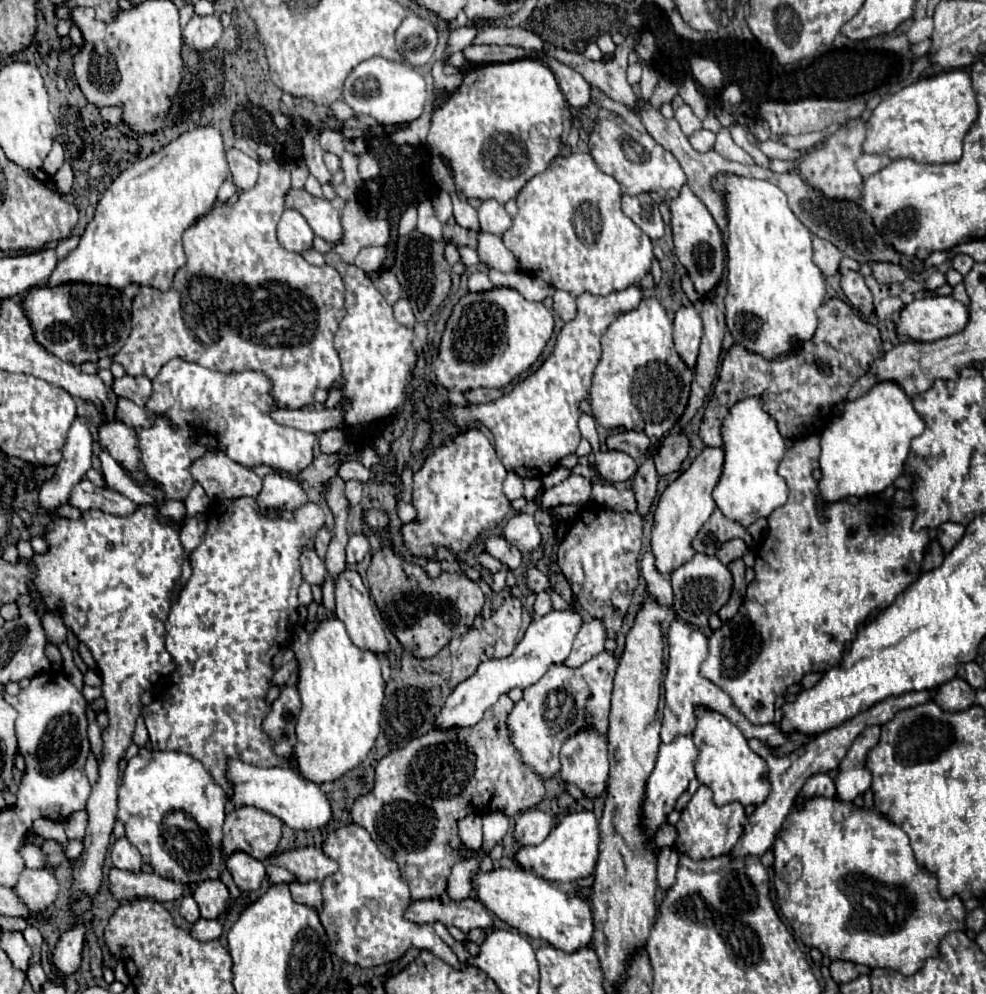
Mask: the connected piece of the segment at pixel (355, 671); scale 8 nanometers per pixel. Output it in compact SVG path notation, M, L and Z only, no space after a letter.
M338 618L320 622L313 633L302 627L295 630L290 648L298 656L298 690L302 698L294 748L298 770L308 782L334 782L366 760L380 732L384 702L380 662L372 652L362 652L352 644Z

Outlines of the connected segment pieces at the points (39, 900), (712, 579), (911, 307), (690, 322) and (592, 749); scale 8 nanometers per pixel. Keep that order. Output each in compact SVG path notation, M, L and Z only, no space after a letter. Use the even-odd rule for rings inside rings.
M24 870L14 892L34 912L44 912L58 898L58 880L50 870Z
M696 554L690 562L686 562L682 568L672 572L672 590L674 590L674 610L678 614L678 618L686 620L692 626L698 628L708 628L708 618L714 614L718 614L718 610L722 608L722 604L726 604L726 600L730 600L730 592L732 592L732 576L728 566L724 566L718 558L714 556L704 556L704 554Z
M924 296L904 306L896 330L918 342L936 342L962 332L968 320L968 306L960 300L952 296Z
M694 306L680 308L674 318L674 344L688 368L694 368L702 338L702 320Z
M594 728L568 738L560 750L560 778L578 786L588 800L596 800L608 782L608 742Z

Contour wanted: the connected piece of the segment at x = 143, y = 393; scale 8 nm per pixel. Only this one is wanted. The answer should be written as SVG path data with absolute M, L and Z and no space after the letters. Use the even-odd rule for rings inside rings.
M124 376L120 380L114 380L114 392L122 398L132 400L138 406L144 406L146 400L152 396L152 382L144 376Z

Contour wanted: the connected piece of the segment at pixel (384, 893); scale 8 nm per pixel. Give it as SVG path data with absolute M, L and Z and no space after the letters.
M348 824L328 836L322 850L334 858L340 868L336 874L322 882L324 908L320 920L330 936L336 956L362 968L386 964L404 956L410 948L426 948L444 962L462 970L456 954L428 924L414 924L402 918L404 908L410 904L410 892L398 872L398 864L388 860L374 844L370 834L358 826Z

